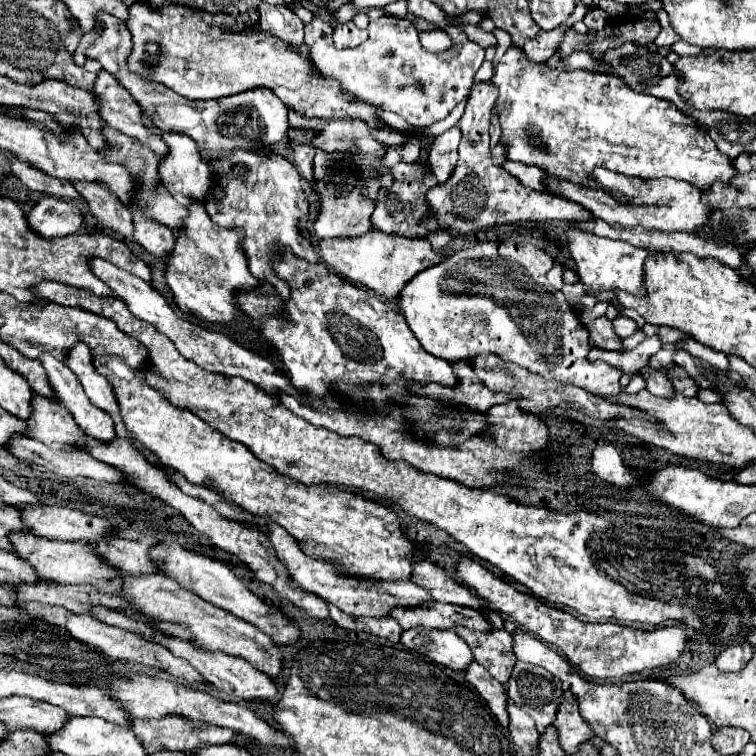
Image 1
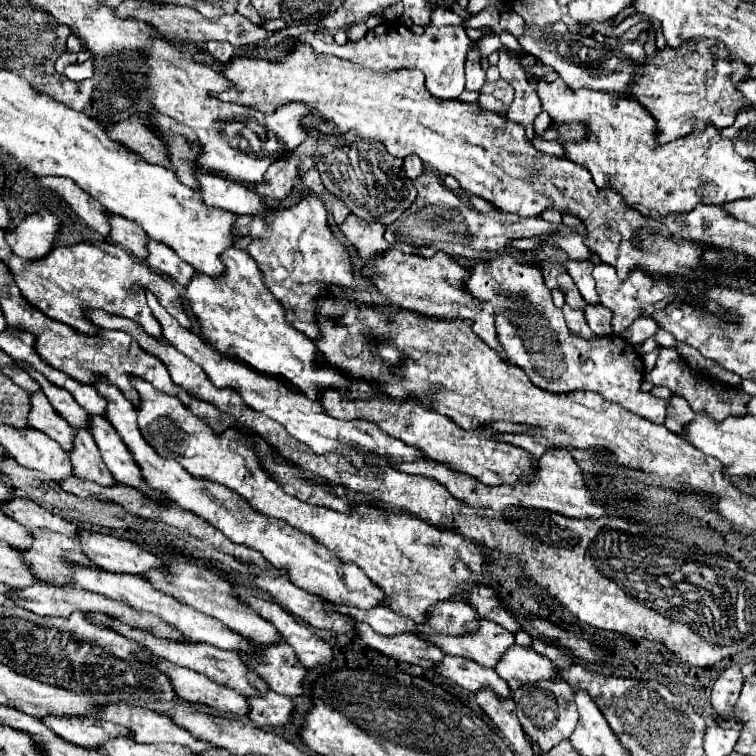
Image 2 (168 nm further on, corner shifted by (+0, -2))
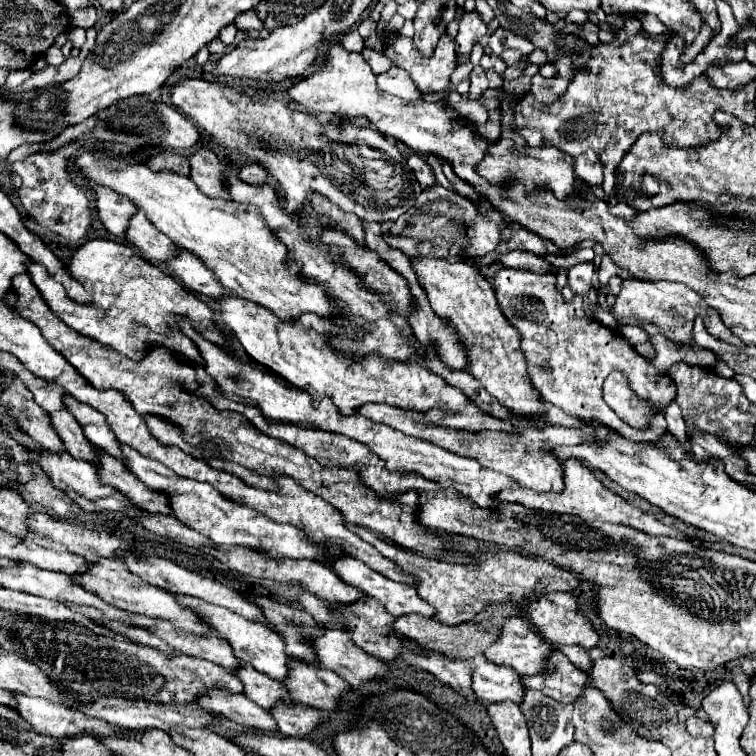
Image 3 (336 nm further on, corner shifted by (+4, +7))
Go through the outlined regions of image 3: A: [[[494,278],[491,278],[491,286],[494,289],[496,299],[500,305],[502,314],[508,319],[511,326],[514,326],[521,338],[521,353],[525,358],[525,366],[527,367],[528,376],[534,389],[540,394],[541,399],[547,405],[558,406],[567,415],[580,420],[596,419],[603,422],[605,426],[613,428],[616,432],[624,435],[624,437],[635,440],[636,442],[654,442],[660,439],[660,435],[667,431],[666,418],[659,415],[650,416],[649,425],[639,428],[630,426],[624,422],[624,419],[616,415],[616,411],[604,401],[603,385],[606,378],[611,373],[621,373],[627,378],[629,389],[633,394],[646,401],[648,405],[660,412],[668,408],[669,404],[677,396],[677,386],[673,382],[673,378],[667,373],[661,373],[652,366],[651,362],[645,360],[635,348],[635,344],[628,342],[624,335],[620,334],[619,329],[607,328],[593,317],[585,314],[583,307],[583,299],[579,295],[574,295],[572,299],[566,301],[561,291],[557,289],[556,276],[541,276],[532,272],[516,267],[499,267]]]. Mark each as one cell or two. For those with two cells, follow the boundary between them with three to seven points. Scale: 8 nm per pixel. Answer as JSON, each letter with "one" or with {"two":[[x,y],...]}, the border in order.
{"A":"one"}

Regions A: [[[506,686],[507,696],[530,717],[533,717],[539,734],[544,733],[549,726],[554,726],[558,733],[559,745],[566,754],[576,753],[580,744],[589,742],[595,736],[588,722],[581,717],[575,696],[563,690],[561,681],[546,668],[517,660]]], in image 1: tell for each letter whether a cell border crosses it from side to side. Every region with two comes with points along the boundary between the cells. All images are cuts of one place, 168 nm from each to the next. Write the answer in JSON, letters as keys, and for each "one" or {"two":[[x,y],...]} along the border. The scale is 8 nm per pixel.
{"A":{"two":[[566,691],[554,713],[553,725]]}}

